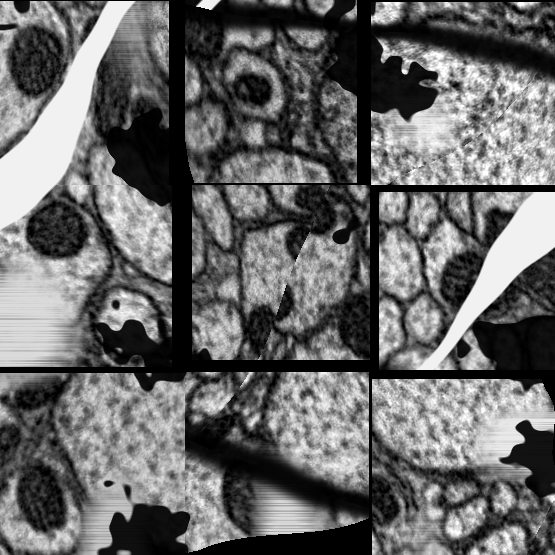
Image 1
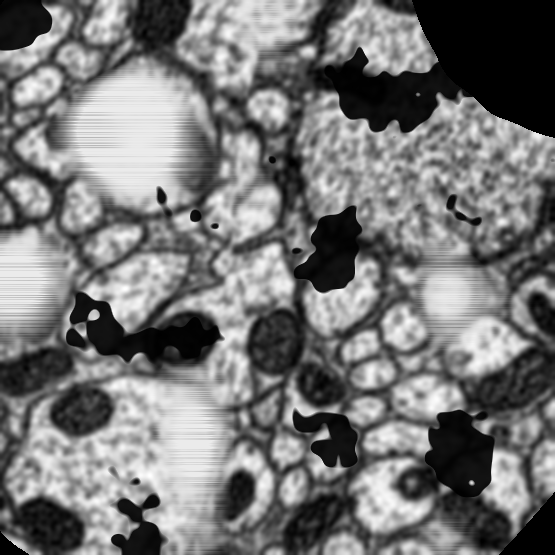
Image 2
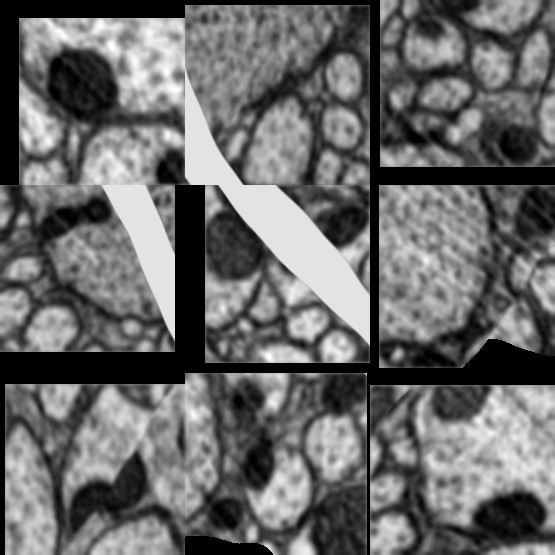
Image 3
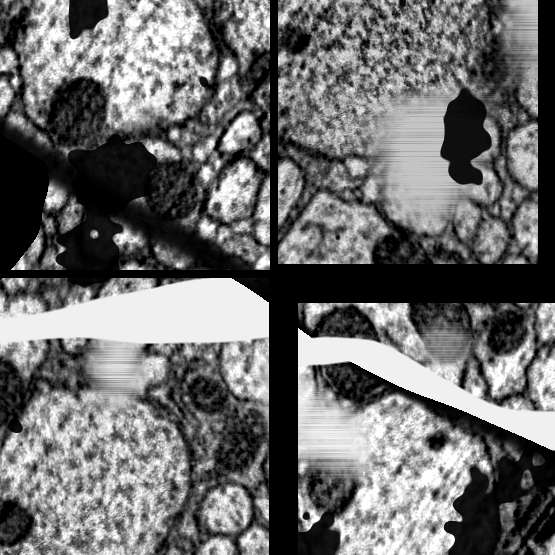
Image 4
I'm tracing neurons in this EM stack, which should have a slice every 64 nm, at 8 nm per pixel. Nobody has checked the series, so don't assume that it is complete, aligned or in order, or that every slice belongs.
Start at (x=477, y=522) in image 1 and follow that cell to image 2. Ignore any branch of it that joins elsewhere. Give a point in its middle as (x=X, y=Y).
(x=32, y=195)

